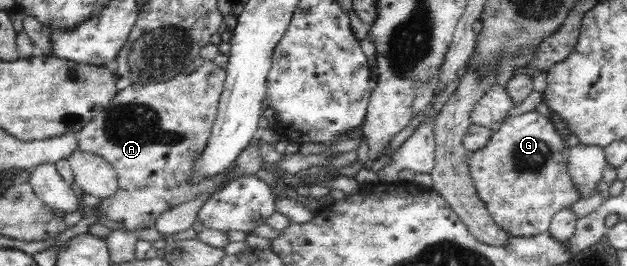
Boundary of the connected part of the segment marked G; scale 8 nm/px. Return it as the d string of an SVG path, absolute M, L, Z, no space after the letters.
M531 110L495 128L483 149L469 154L468 170L475 191L494 222L510 237L543 235L548 231L555 213L569 209L579 199L566 170L565 153L566 148L553 122Z

